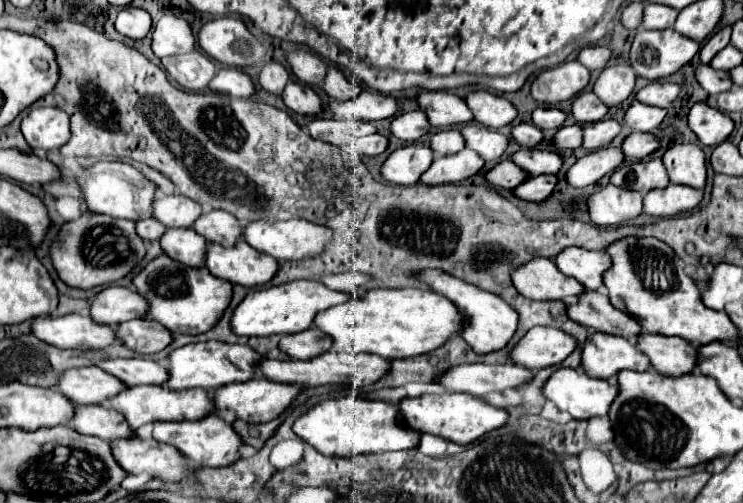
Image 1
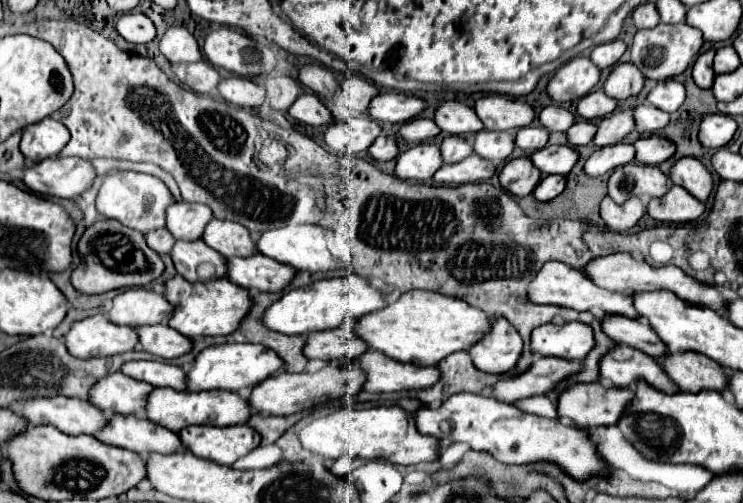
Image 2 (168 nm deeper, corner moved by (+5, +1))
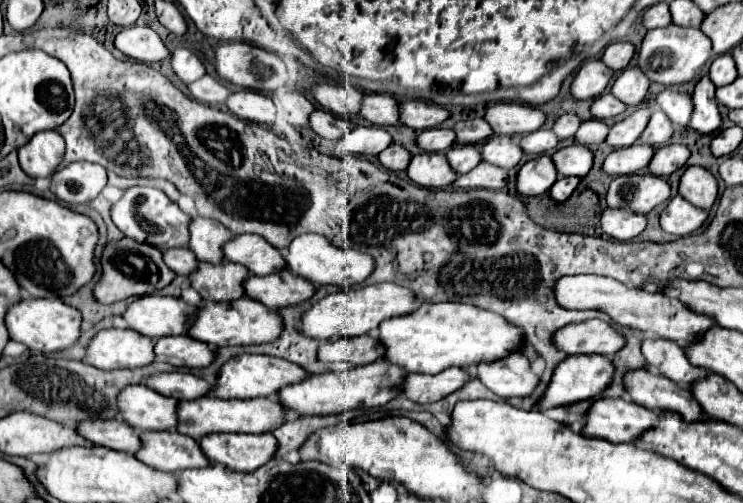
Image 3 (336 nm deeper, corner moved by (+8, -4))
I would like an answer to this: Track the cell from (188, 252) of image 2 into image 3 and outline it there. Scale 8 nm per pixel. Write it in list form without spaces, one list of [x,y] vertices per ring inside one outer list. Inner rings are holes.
[[[200,262],[198,270],[190,276],[192,288],[204,300],[230,302],[244,296],[244,278],[248,278],[248,268],[234,262],[224,262],[220,266]]]

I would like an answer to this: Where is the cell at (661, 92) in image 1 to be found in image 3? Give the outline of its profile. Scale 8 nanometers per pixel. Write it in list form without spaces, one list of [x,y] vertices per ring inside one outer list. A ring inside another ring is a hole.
[[[664,90],[656,96],[656,104],[664,110],[664,114],[674,122],[676,128],[688,126],[692,110],[694,110],[690,94],[676,92],[676,90]]]

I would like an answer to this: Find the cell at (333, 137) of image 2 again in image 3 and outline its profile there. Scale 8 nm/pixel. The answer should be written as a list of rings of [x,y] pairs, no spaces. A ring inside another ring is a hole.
[[[356,126],[348,136],[336,142],[336,156],[342,154],[366,154],[378,156],[392,144],[392,136],[380,126]]]

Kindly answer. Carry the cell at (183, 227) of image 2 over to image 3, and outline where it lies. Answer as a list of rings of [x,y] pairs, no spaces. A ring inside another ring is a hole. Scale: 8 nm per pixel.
[[[196,216],[192,220],[188,248],[196,254],[196,258],[200,262],[220,264],[220,262],[224,262],[222,244],[232,238],[234,238],[234,234],[226,226],[222,226],[220,222]]]

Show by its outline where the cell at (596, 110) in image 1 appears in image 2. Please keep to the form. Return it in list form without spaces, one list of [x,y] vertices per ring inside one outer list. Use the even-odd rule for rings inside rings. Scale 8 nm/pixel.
[[[591,91],[589,95],[581,97],[577,103],[577,115],[587,121],[605,117],[605,115],[613,113],[615,109],[617,109],[617,101],[607,97],[603,91]]]

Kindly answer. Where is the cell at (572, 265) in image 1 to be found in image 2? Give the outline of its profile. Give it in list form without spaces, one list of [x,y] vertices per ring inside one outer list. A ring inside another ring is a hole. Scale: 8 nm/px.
[[[613,253],[613,255],[603,255],[603,257],[595,257],[591,259],[583,269],[581,269],[597,287],[609,289],[609,291],[621,291],[621,293],[633,293],[633,291],[651,291],[657,287],[667,287],[671,291],[675,291],[681,299],[687,299],[695,305],[705,305],[711,307],[715,311],[723,311],[725,307],[725,299],[709,285],[697,283],[695,279],[687,277],[679,267],[649,267],[649,265],[639,265],[629,253]]]

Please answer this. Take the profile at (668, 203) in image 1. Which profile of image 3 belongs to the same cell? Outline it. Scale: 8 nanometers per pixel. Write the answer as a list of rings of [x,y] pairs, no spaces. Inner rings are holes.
[[[674,196],[660,216],[660,226],[668,234],[688,236],[694,230],[698,230],[706,218],[708,218],[706,210],[688,204],[682,196]]]

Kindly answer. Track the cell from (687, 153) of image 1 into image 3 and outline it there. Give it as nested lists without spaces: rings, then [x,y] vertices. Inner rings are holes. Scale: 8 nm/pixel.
[[[690,166],[680,178],[680,196],[688,200],[692,206],[710,210],[718,196],[716,178],[702,166]]]

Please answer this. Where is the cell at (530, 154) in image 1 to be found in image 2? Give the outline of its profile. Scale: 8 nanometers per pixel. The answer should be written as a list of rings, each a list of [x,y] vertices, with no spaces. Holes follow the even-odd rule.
[[[547,145],[529,155],[531,163],[543,173],[559,173],[567,175],[577,161],[577,153],[569,145]]]

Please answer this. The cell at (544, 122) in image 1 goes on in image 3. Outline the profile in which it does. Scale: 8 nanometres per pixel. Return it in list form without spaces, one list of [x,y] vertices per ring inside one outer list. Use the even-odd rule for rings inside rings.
[[[564,114],[554,122],[554,132],[558,136],[558,140],[566,140],[566,138],[574,138],[576,130],[580,128],[582,120],[576,114]]]

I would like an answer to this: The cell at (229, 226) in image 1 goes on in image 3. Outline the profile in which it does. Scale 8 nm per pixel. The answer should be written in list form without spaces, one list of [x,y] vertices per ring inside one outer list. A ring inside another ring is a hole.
[[[242,234],[224,244],[226,260],[246,266],[252,274],[264,276],[286,268],[286,260],[278,248],[268,244],[262,236]]]

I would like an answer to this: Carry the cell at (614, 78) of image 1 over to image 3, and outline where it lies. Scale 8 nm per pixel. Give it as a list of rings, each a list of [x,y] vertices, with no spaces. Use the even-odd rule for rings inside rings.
[[[630,66],[618,74],[612,86],[612,94],[628,106],[638,106],[644,100],[648,86],[650,80],[644,76],[644,72],[638,66]]]

